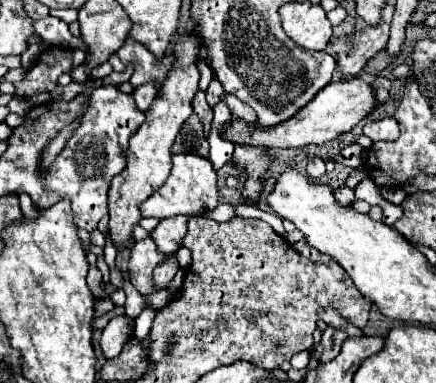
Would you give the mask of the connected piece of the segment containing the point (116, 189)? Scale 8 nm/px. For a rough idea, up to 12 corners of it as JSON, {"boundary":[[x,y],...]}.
{"boundary":[[195,31],[173,47],[127,167],[109,189],[109,235],[125,249],[139,203],[171,171],[171,145],[199,85]]}

